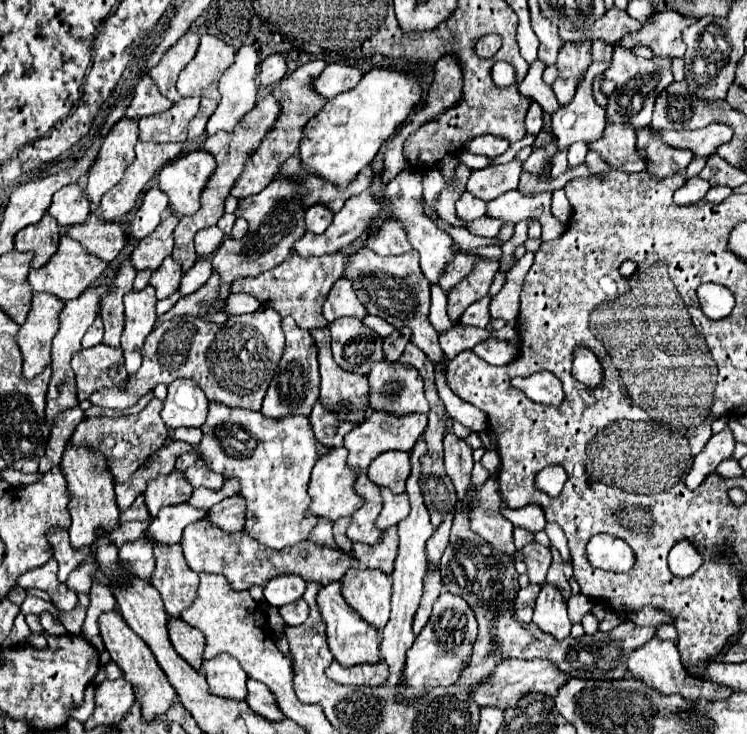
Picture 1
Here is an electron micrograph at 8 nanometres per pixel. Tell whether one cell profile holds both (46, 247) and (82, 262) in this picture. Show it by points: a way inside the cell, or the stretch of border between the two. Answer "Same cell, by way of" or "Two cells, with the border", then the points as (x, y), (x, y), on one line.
Two cells, with the border (31, 269), (42, 268), (49, 262), (55, 255), (55, 252), (57, 252), (62, 234)

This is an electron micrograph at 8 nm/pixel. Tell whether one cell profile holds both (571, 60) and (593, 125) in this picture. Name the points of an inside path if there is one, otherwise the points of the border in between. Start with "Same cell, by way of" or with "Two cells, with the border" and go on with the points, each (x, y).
Two cells, with the border (560, 106), (566, 106), (573, 101), (578, 85), (585, 77), (592, 61)

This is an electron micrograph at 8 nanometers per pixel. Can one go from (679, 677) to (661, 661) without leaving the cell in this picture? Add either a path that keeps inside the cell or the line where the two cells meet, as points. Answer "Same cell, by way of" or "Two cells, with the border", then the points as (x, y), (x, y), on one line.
Same cell, by way of (675, 668)

